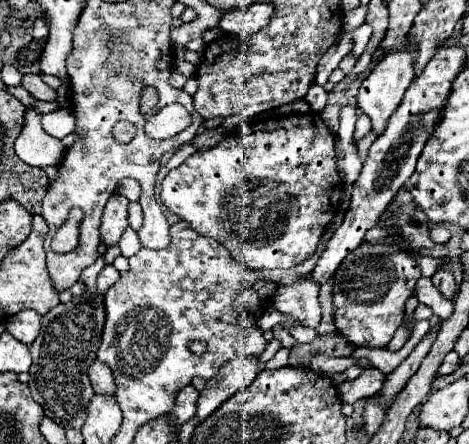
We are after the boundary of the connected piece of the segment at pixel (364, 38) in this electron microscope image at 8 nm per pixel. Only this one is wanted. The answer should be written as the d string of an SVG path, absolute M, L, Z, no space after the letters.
M364 22L364 24L360 24L360 26L356 26L354 30L348 30L346 32L346 36L354 42L354 48L352 48L352 52L354 52L354 56L362 56L362 52L366 50L366 44L368 44L368 40L370 40L370 36L372 36L372 26L368 24L368 22Z

